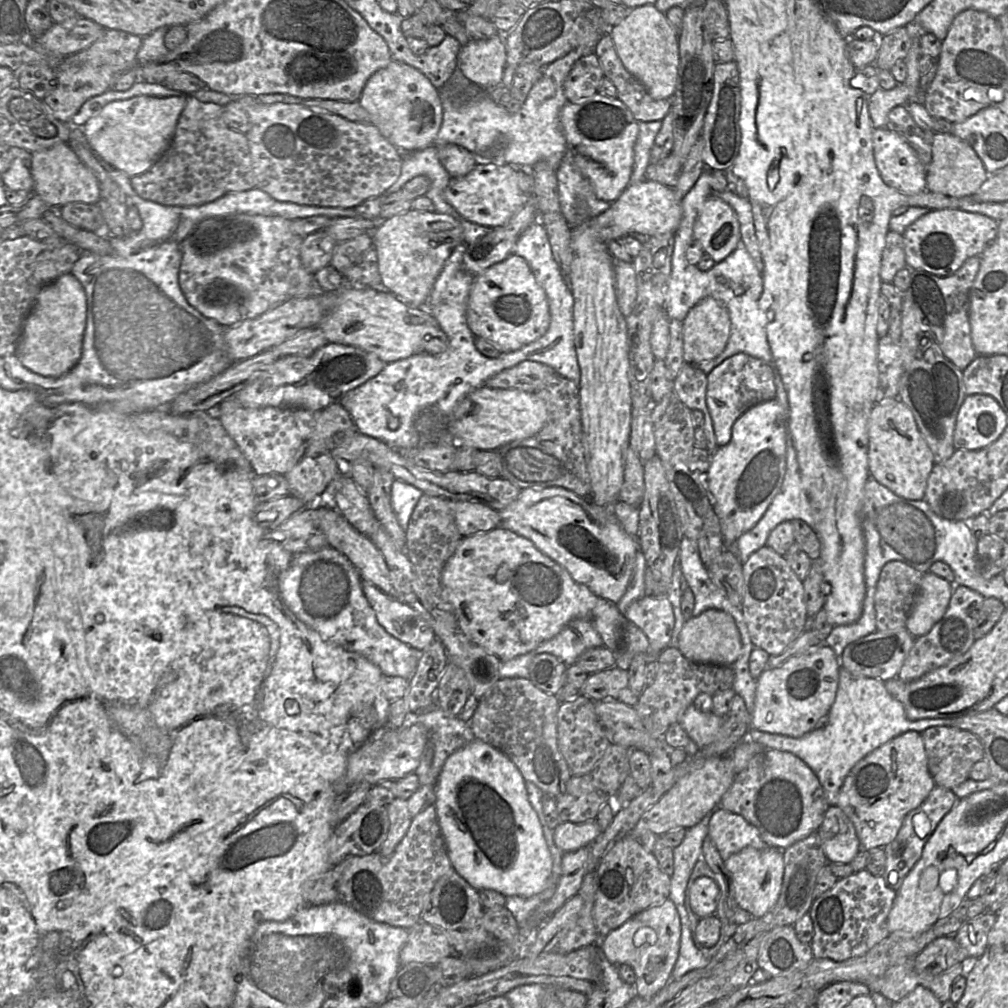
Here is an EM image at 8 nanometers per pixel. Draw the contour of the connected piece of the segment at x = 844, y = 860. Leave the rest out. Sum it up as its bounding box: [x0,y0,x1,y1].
[817,806,862,864]

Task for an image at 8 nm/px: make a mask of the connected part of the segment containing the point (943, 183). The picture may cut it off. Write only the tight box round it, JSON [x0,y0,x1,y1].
[926,133,988,198]

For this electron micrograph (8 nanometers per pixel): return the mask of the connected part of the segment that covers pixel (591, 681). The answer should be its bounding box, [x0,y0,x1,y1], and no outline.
[581,666,628,701]

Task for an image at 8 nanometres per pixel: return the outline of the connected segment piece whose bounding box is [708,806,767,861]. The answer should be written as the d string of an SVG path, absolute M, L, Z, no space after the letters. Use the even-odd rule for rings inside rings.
M721 806L715 808L709 821L709 837L723 861L746 847L764 849L758 829L741 815L729 812Z

